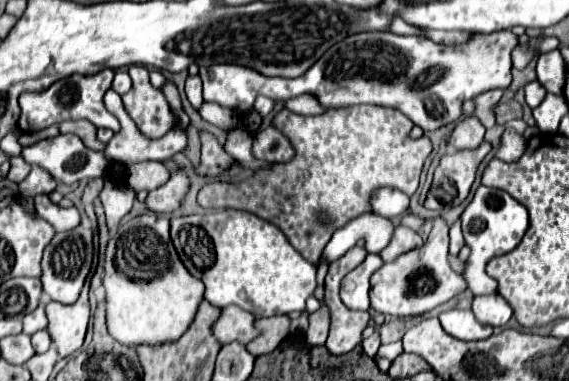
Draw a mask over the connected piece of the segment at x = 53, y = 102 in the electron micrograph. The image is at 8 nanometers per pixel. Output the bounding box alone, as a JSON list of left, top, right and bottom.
[17,69,121,133]

